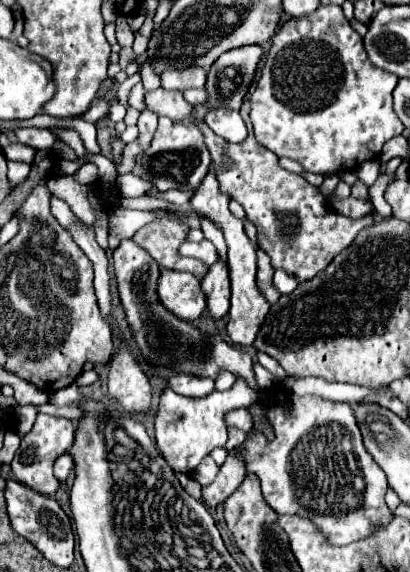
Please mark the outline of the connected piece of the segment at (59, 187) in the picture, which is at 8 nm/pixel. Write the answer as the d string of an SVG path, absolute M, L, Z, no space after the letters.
M57 175L55 179L49 181L49 187L53 189L53 193L63 199L71 211L83 221L91 226L91 223L95 221L95 211L91 209L89 201L87 201L87 187L77 183L73 179L73 175Z

